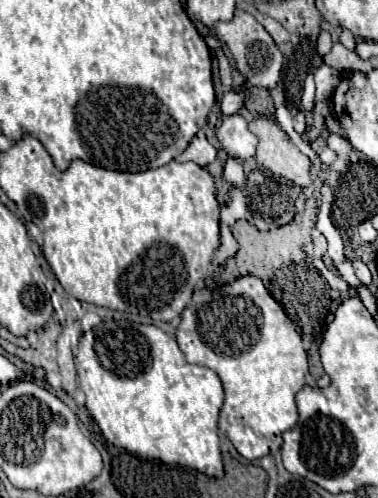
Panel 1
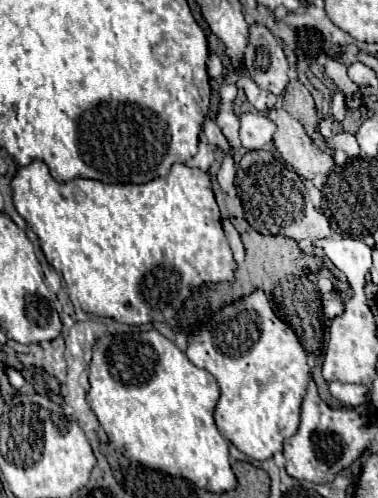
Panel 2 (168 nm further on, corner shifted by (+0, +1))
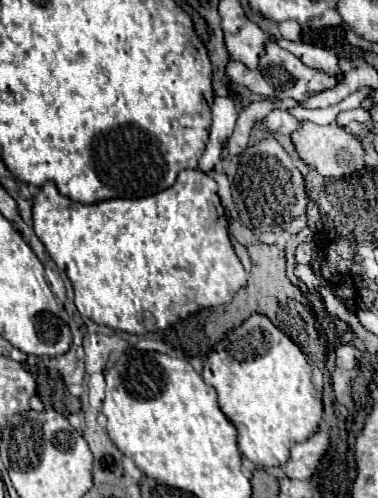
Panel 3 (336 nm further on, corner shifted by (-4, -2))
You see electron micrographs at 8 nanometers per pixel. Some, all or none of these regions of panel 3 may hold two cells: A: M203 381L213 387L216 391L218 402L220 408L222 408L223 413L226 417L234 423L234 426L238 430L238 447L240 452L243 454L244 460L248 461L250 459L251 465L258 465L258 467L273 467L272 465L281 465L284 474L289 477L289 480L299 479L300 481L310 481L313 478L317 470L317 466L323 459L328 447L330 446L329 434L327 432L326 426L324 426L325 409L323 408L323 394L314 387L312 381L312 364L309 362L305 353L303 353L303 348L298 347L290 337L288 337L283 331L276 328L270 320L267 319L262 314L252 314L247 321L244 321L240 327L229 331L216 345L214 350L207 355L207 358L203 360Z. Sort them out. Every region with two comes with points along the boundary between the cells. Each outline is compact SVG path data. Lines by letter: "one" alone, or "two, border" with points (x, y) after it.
A: two, border (323, 425), (305, 440), (296, 442), (290, 448), (289, 456), (282, 467)

